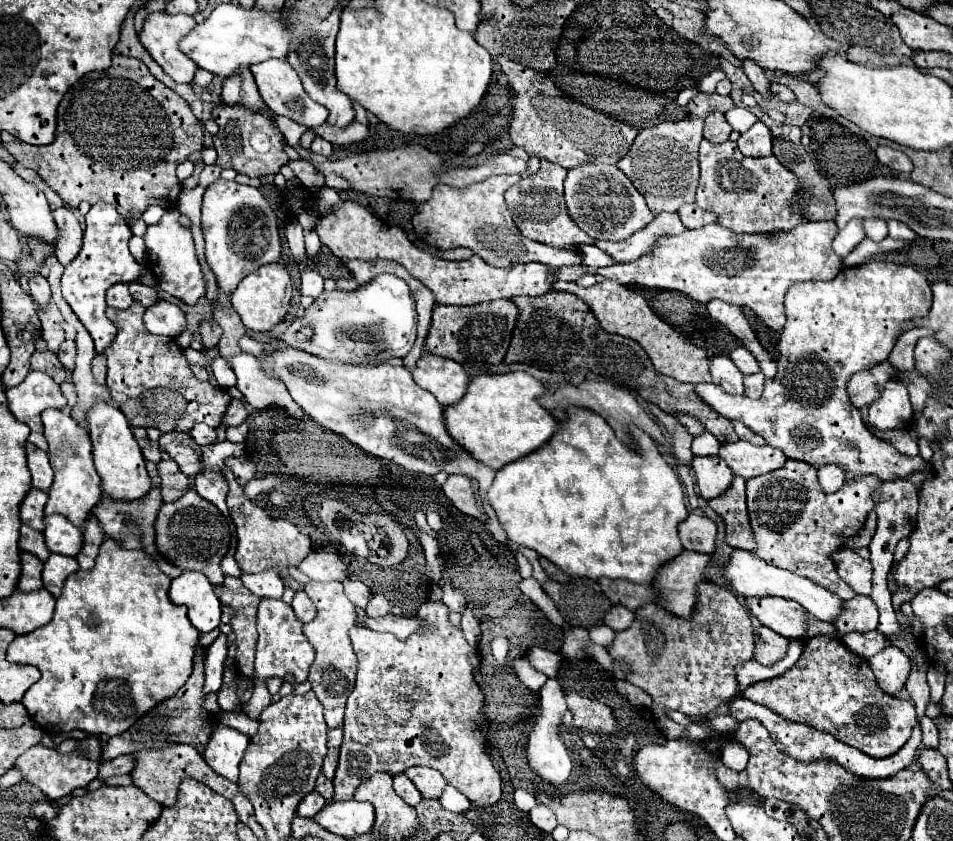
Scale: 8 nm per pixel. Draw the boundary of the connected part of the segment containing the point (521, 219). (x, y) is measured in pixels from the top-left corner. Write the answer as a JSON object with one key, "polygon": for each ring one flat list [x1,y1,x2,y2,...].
{"polygon":[[540,162,540,170,534,176,524,176,518,184,506,190,506,204,512,212,512,218,518,226,518,230,536,242,548,244,558,250,578,250,582,244,594,244,596,240,592,236,586,236,586,232,576,224,576,220,568,214,566,200,564,200,564,178,566,170,552,164,552,162]]}

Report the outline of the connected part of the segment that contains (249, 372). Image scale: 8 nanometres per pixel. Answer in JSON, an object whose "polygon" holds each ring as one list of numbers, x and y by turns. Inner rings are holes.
{"polygon":[[240,352,228,358,228,364,232,366,238,382,236,388,244,394,246,402,254,410,264,410,264,408,280,408,286,410,290,416,302,418,304,412,294,400,290,398,288,390,284,384,280,384,278,378,268,376,268,372,262,368,260,358,248,352]]}

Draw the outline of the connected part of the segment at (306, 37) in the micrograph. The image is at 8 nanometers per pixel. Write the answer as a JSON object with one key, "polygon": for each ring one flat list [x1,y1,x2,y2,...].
{"polygon":[[336,8,336,12,328,16,328,20,312,20,312,16,300,16,300,20,296,20,296,32,292,32,292,52,288,56,288,62,298,72,306,94,314,102,328,108,330,116,326,124,336,128,346,128,354,120,354,108,352,108,350,96,336,88,334,40,338,32,338,22,340,22,340,8]]}

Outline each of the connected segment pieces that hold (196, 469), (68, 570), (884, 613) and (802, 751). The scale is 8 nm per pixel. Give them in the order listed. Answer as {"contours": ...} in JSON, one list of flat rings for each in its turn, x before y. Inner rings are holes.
{"contours":[[[162,434,160,450,164,450,188,476,194,478,202,472,202,448,190,438,190,434]],[[50,554,48,560,44,562,44,570,42,570,42,582,44,588,58,598,64,580,78,570,78,564,72,556,62,556,62,554]],[[894,480,894,482,884,482,880,486,880,492,876,492,874,496,876,500,876,514,878,514,878,526,876,526,876,534,870,542,870,562,874,564,874,586,872,586,872,594,870,598,876,600,876,606,880,608,880,624,878,624,878,632,882,636,906,636,902,624,898,622,896,618,896,612,892,608,892,602,890,602,890,592,888,592,888,586,886,586,886,574,888,574,888,568,892,566,894,562,894,548,896,544,902,540,902,538,908,538,912,534,912,520,916,520,916,510,918,510,918,492,916,488,912,486,910,480]],[[736,698,736,700,730,704,730,714,732,714,732,718,736,718,736,720,740,720,740,722,746,720,746,718,756,718,756,720,760,720,760,722,768,728,768,732,770,732,774,744,778,746,778,750,782,750,784,754,788,754,788,756,792,756,792,758,796,758,796,760,802,760,802,762,830,760,830,762,840,764,842,768,846,768,848,772,856,774,856,776,872,778,872,780,892,778,892,776,896,776,900,770,904,770,906,766,910,766,910,764,914,762,916,750,918,750,918,746,920,746,920,742,922,742,920,722,916,722,916,726,914,726,914,730,912,730,912,736,908,738,908,742,904,744,904,748,900,748,900,752,896,752,892,758,872,758,872,756,868,756,868,754,862,754,858,748,852,748,852,746,848,746,848,744,844,744,844,742,832,738,830,734,826,734,826,732,822,732,822,730,814,730,814,728,810,728,810,726,806,726,806,724,798,724,798,722,788,722,788,720,780,718,778,714,774,714,772,710,768,710,766,706,754,704,754,702,746,700,746,698]]]}

